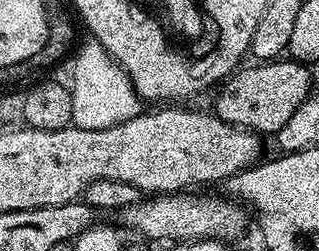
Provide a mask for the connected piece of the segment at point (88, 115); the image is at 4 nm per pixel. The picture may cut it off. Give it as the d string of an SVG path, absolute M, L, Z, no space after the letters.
M96 41L88 42L82 45L81 52L73 63L72 126L83 129L107 129L138 115L143 103L124 69L107 54L103 45Z

